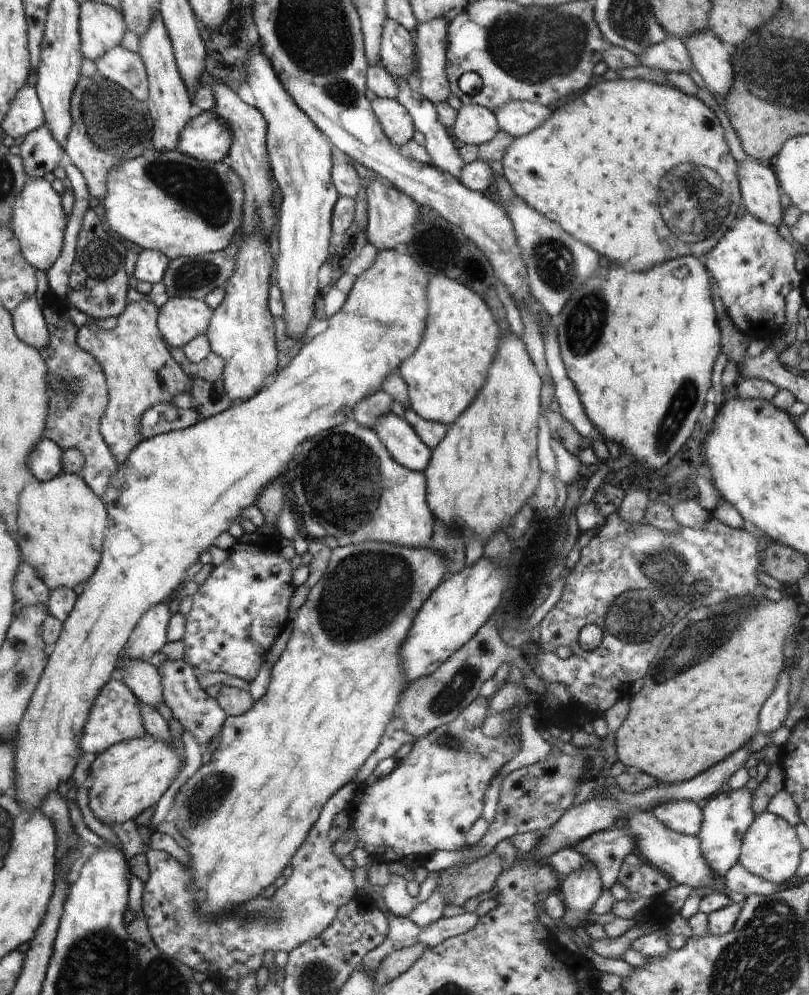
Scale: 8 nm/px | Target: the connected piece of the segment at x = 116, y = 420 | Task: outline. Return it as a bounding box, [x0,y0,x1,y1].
[78,298,191,465]

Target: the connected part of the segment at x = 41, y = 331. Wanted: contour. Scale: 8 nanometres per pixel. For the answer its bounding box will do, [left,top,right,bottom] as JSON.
[12,297,48,351]

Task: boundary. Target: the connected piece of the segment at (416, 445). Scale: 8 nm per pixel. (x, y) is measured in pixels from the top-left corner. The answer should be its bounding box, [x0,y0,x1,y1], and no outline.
[372,412,432,470]

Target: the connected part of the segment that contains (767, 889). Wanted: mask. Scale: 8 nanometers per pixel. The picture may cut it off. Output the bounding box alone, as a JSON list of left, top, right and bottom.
[723,862,783,897]

